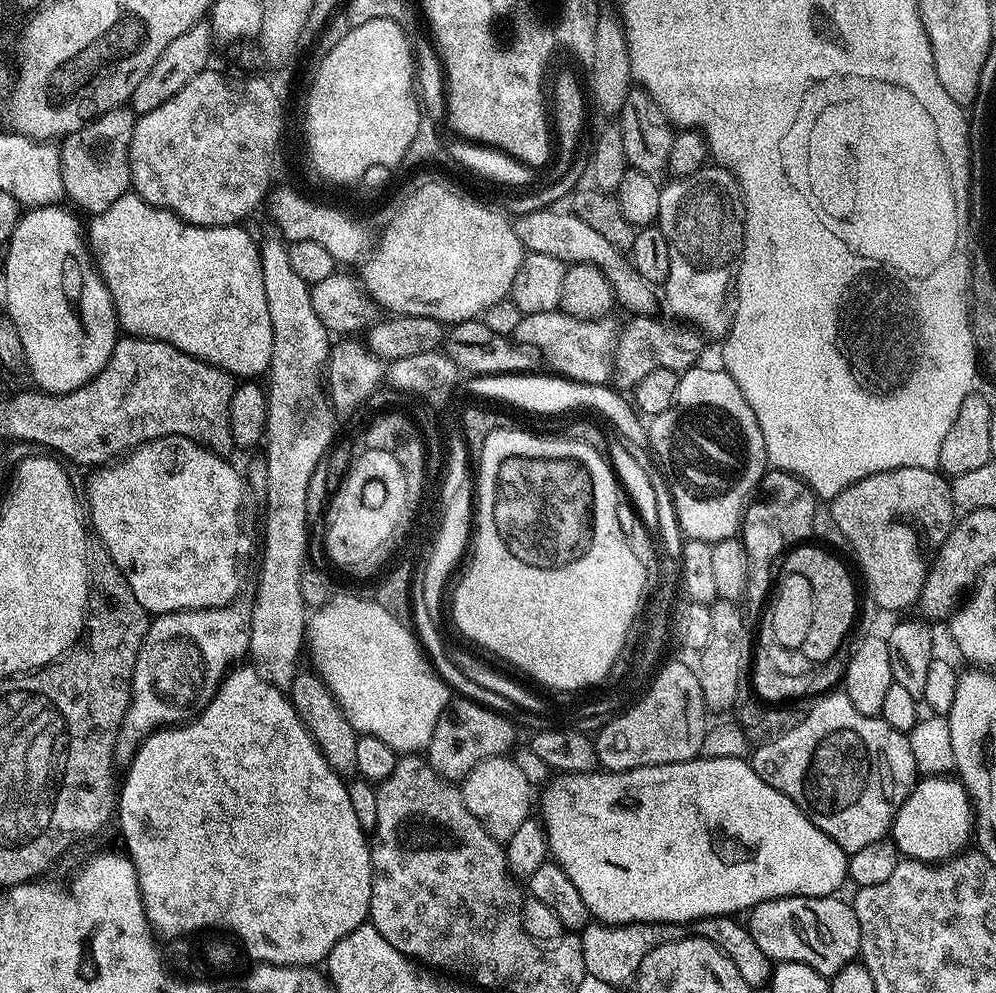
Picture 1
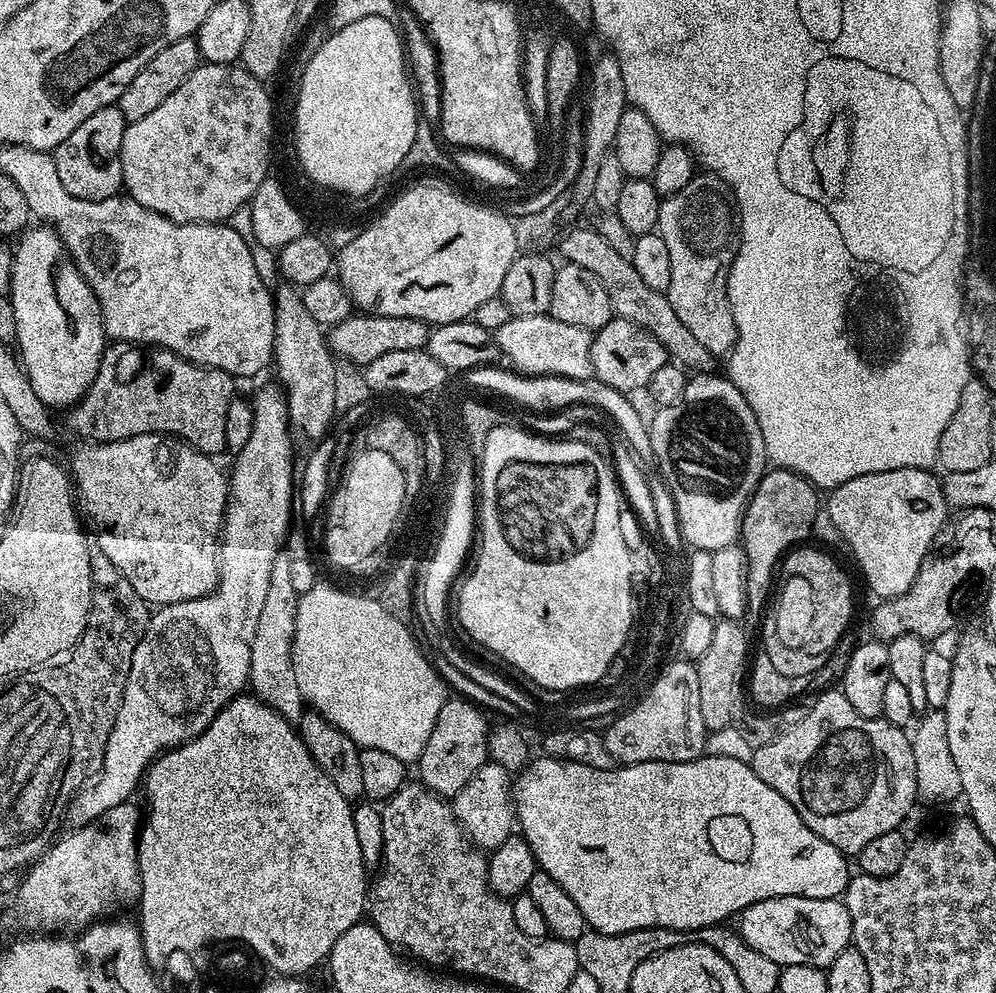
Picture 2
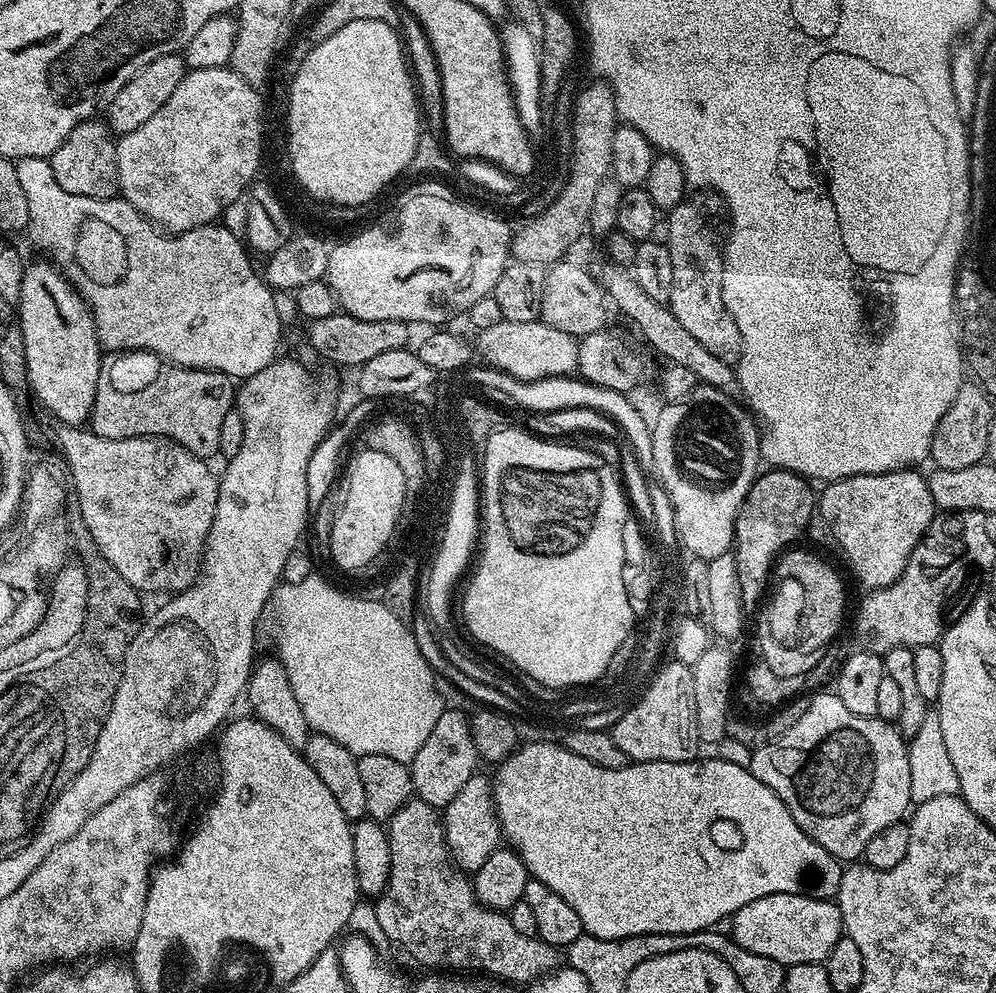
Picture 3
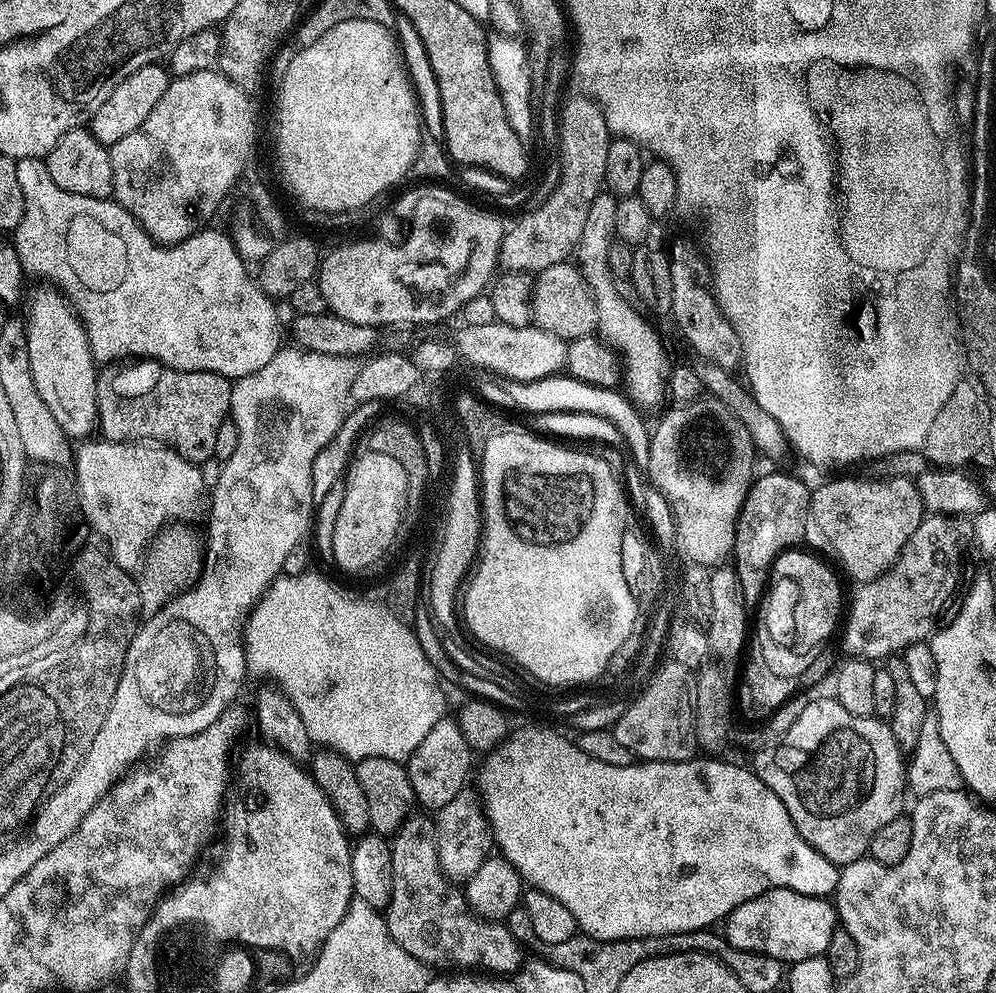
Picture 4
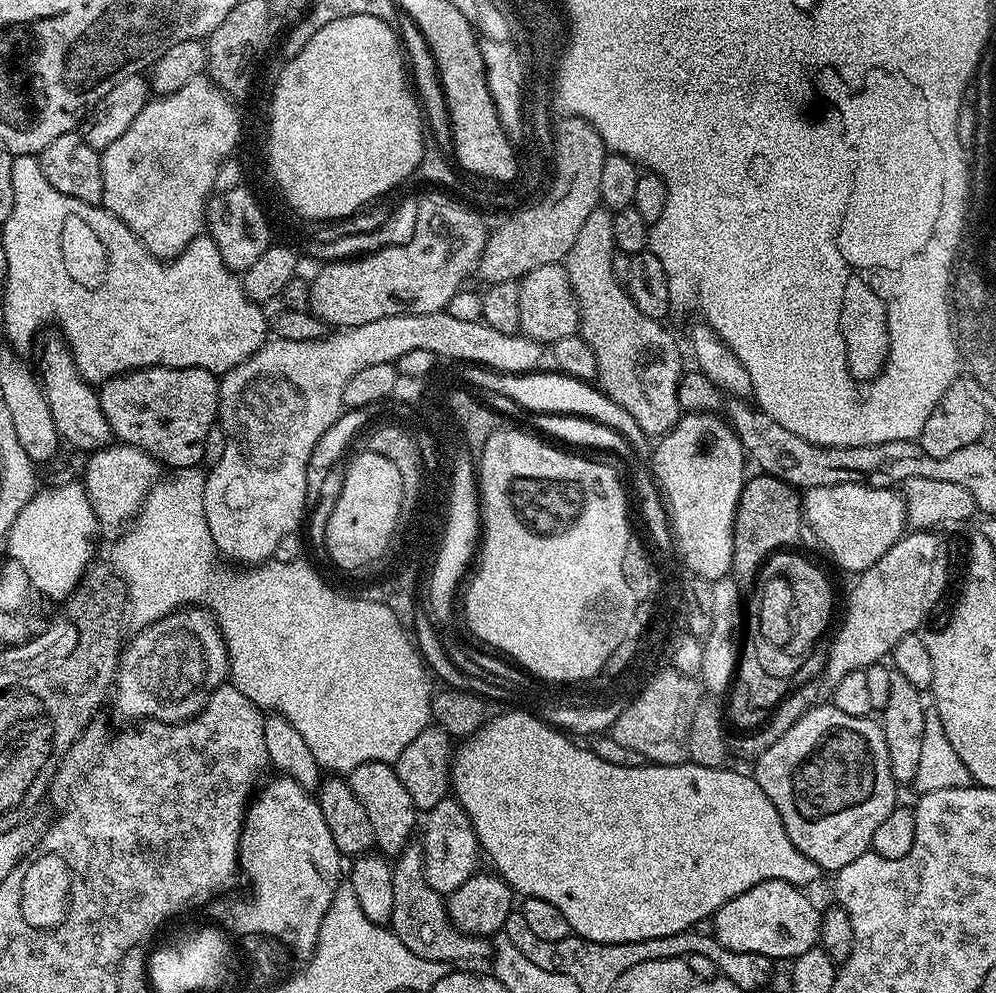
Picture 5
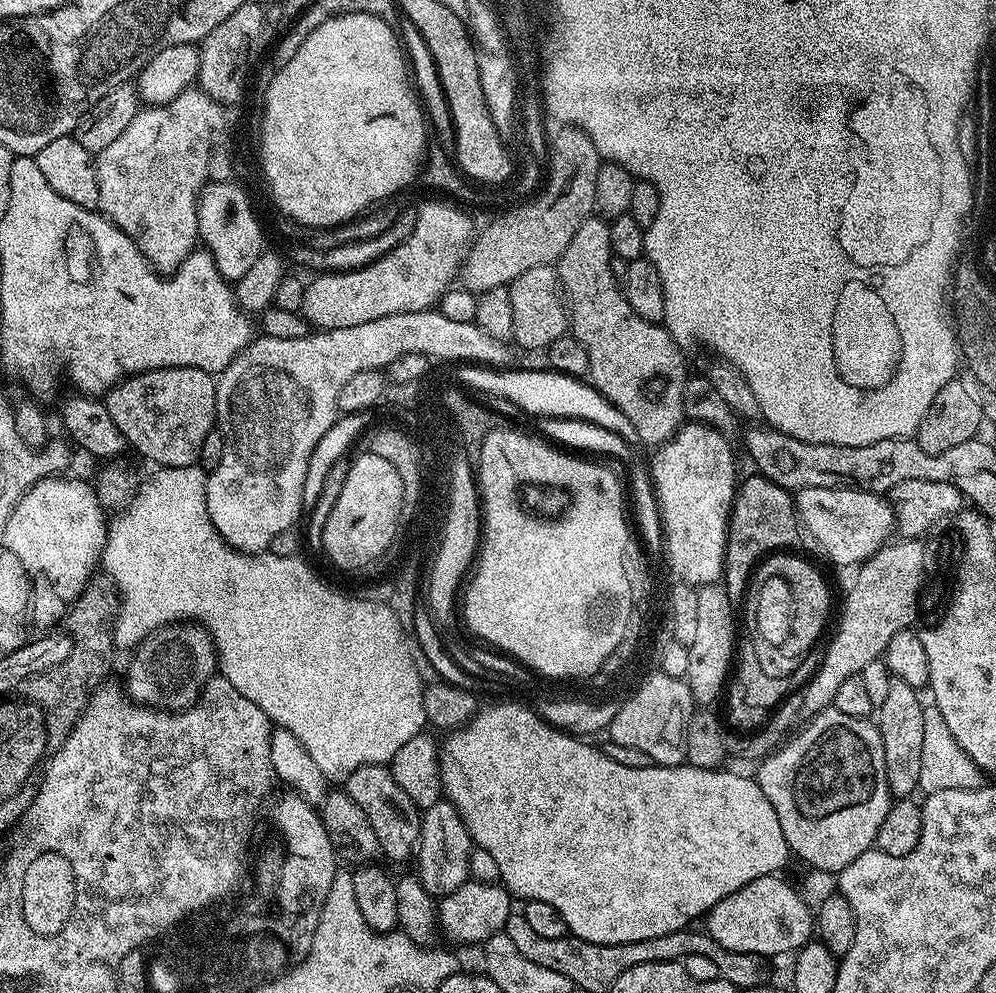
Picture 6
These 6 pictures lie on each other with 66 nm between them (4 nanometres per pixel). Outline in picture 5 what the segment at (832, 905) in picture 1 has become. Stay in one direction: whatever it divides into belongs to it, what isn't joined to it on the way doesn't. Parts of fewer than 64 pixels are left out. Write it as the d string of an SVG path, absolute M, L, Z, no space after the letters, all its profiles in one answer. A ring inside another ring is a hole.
M763 880L758 882L758 886L750 886L738 898L730 898L711 917L710 927L711 935L715 936L716 941L722 946L726 946L735 952L753 952L768 956L774 962L791 962L797 956L806 954L806 950L817 947L820 938L820 918L821 909L812 905L812 900L807 896L807 891L801 890L797 885L788 883L787 880Z

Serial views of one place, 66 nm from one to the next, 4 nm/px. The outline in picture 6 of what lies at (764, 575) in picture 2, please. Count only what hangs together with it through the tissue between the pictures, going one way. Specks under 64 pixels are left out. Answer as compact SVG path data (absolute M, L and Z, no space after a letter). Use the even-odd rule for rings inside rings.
M752 474L748 481L736 489L732 502L732 515L728 518L728 541L724 547L724 574L722 583L733 606L744 600L744 587L757 564L777 550L791 549L798 532L798 517L793 493L767 480L765 476Z

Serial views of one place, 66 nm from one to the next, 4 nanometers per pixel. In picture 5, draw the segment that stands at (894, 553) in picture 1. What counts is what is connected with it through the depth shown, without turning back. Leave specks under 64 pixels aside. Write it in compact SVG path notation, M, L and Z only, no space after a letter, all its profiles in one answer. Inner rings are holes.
M865 484L818 486L803 493L807 527L828 547L828 552L848 572L865 572L906 534L908 504L896 488L871 488Z

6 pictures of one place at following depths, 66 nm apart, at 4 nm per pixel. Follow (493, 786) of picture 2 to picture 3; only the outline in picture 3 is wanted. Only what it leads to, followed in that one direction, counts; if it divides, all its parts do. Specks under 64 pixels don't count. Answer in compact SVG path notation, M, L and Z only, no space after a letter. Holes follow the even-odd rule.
M474 774L458 794L442 810L444 837L448 843L448 855L452 863L465 874L475 874L502 844L500 819L496 816L496 803L492 797L492 781L486 775Z

